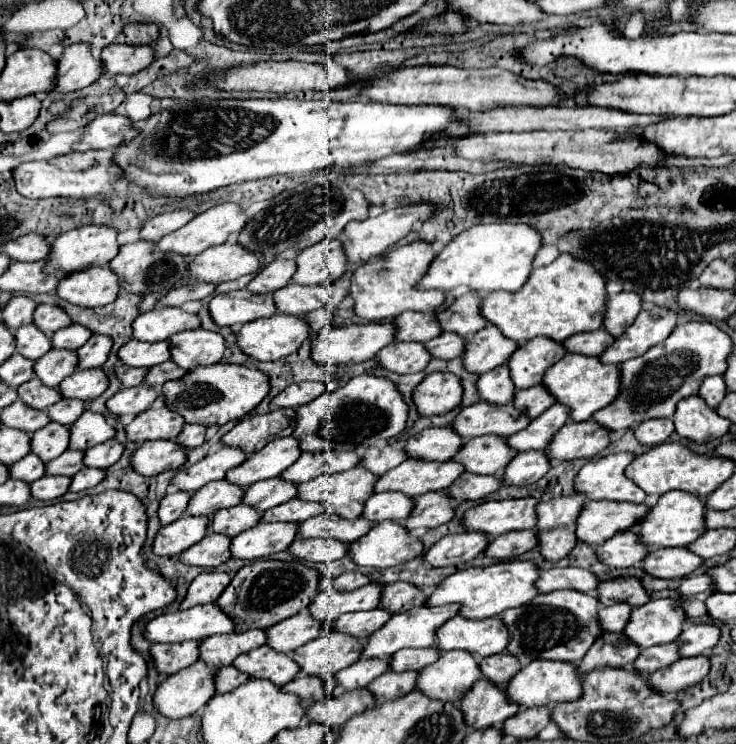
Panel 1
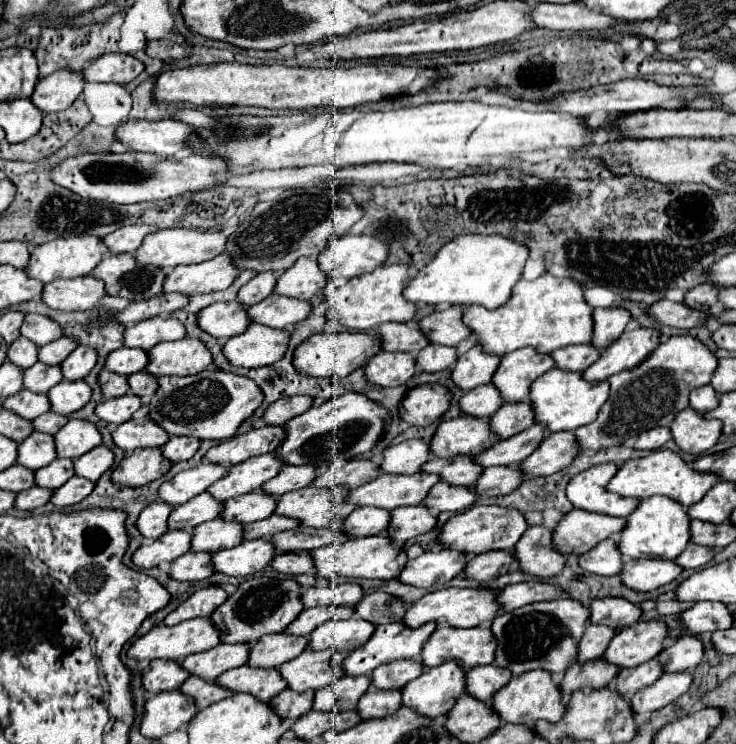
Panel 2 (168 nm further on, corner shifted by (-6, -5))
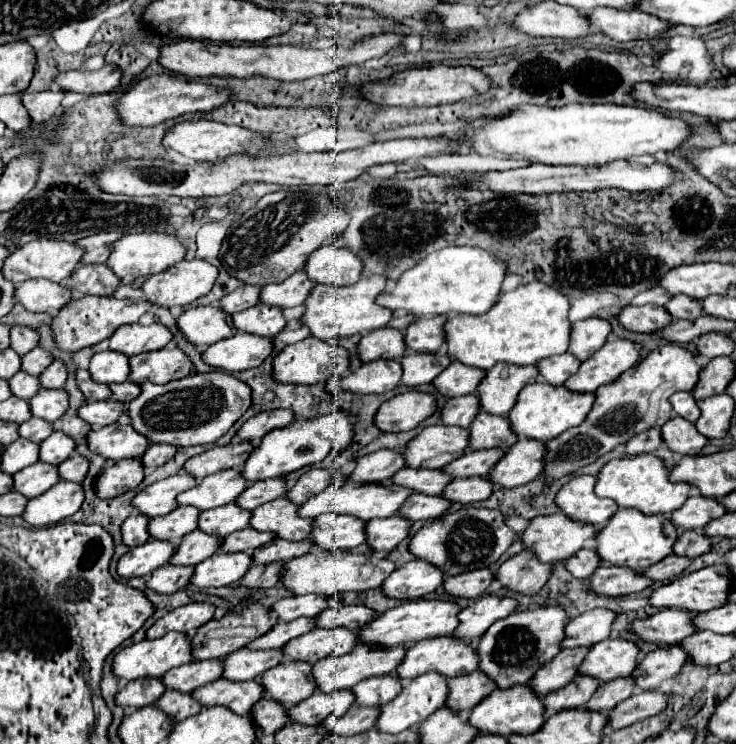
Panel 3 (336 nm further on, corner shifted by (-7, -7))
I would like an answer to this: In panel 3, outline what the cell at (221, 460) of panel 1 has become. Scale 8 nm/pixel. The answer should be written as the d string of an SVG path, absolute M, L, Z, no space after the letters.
M182 470L182 474L178 472L170 478L146 486L142 492L138 492L132 504L150 518L166 516L170 510L178 508L178 504L174 504L178 492L186 492L186 488L194 488L194 484L198 484L198 480Z

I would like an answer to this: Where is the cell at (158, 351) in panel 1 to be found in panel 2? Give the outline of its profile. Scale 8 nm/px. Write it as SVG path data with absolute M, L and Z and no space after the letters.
M117 348L117 350L113 350L113 354L109 354L105 358L105 370L113 372L113 374L129 376L129 374L143 370L145 362L149 362L147 352L137 350L137 348Z

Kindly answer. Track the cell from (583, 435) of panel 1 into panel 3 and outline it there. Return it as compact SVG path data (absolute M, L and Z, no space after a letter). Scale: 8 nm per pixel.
M518 440L508 452L506 456L496 464L496 468L490 472L490 480L498 486L506 486L506 488L514 488L514 486L522 486L528 484L532 480L536 480L542 474L542 468L546 464L546 444L538 444L538 440Z

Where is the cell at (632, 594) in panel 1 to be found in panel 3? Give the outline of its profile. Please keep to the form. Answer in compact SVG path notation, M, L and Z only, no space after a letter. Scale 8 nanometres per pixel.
M594 608L594 612L584 612L582 616L576 616L568 622L566 640L562 646L574 648L574 646L598 644L600 640L610 638L616 620L618 614L608 608Z

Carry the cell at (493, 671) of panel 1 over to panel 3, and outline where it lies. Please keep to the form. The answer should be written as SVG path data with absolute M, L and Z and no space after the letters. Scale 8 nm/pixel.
M482 670L464 674L458 678L450 678L448 686L450 686L450 698L446 706L458 712L472 710L474 704L482 702L494 688L498 688Z

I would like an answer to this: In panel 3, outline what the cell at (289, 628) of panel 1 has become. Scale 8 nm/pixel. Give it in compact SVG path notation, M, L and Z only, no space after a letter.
M242 648L226 656L222 676L228 680L254 680L262 676L262 672L278 666L282 660L284 660L282 648L276 650Z

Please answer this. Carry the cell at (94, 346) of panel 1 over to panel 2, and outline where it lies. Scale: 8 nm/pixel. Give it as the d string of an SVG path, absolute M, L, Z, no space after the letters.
M77 346L63 362L61 362L61 374L63 380L75 382L75 380L83 380L91 368L95 366L97 358L93 354L93 350L89 350L87 346Z

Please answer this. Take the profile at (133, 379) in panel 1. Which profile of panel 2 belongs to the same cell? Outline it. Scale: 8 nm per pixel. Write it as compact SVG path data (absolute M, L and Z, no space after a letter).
M101 370L97 376L97 384L101 386L101 392L105 398L123 396L129 392L129 386L125 386L125 378L117 374L109 374L107 370Z

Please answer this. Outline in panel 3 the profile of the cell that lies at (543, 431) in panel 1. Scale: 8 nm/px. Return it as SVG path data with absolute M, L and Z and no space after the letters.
M492 448L486 452L470 450L462 458L450 462L444 470L454 478L486 476L486 472L490 472L490 468L494 468L494 464L498 464L498 460L502 460L504 454L506 454L506 450L502 450L502 448Z

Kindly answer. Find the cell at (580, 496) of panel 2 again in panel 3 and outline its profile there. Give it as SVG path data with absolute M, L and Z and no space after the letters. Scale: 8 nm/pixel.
M586 474L574 476L570 482L566 482L560 488L556 504L570 518L602 528L602 524L606 524L606 520L614 516L618 504L614 504L614 500L598 498L594 494L594 486L596 486L596 476L586 476Z

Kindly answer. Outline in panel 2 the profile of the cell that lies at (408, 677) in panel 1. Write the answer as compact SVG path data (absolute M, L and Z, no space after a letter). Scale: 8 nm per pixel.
M367 690L359 704L357 712L361 720L371 720L371 718L383 718L399 710L401 704L401 692L399 690Z

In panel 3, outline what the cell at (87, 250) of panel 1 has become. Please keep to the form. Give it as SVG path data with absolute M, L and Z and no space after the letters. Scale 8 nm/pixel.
M34 240L14 250L6 258L2 274L16 284L24 280L32 280L32 278L46 278L46 280L62 284L80 266L80 260L82 260L82 248L78 248L78 244L64 242L64 240Z

